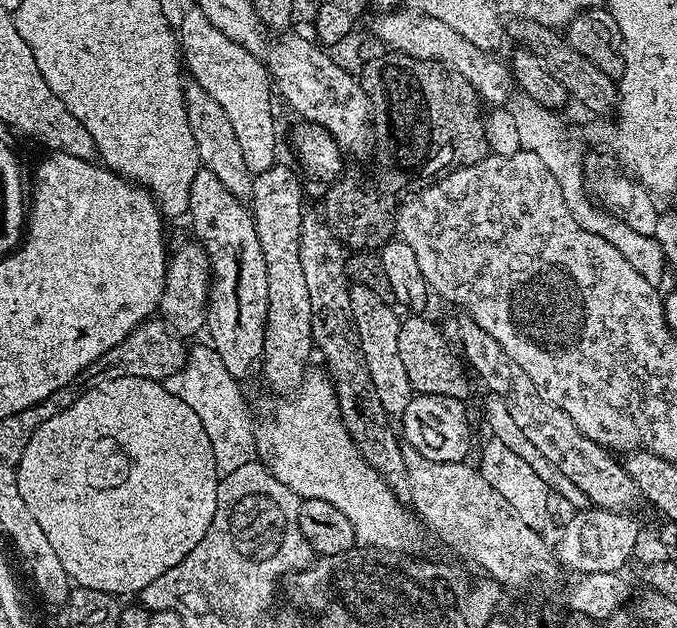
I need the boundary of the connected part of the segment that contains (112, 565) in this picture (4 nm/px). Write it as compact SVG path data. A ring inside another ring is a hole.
M111 378L101 379L93 383L92 388L85 387L78 399L69 408L54 414L30 438L26 450L22 454L19 464L15 465L16 481L18 482L18 494L22 494L22 502L26 502L30 514L34 514L38 526L42 526L42 534L46 534L50 546L54 546L54 554L62 561L69 581L73 585L88 587L90 590L108 592L117 598L128 598L131 594L139 594L154 578L166 574L170 566L178 566L198 542L210 530L210 522L214 518L214 510L218 506L218 486L221 477L216 471L214 462L214 450L210 446L210 438L206 438L206 430L202 430L202 422L182 398L174 398L170 390L164 388L163 383L158 380L147 380L146 378Z

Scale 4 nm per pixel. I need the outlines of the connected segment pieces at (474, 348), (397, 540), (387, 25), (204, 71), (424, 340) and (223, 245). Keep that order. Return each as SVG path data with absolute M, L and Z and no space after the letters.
M466 314L461 315L458 348L467 367L474 376L476 371L476 376L485 384L485 389L498 394L498 398L506 402L506 410L510 410L514 423L522 430L522 434L530 438L534 450L538 450L542 458L554 462L554 466L558 466L558 470L562 470L562 474L566 474L566 478L570 478L570 482L574 482L574 486L578 486L578 490L586 494L589 505L613 510L631 509L628 507L638 497L638 489L621 461L609 449L586 438L582 430L578 430L578 426L574 426L574 422L570 422L570 418L562 414L562 410L546 402L534 382L530 382L526 370L522 370L522 366L518 366L518 362L514 362L514 358L510 358L510 354L506 354L506 350L502 350L502 346L498 346L498 342L490 338L490 334L486 334L486 330L482 330L482 326L478 326Z
M323 367L314 368L305 372L304 380L296 391L283 398L276 398L273 404L265 406L260 417L255 417L255 459L263 464L266 471L274 474L278 482L290 486L290 490L294 490L294 494L301 500L322 498L322 502L330 502L330 506L342 510L342 514L350 518L350 526L354 526L354 534L361 545L397 554L415 553L412 551L420 544L421 521L409 511L406 504L404 509L404 504L400 501L403 499L360 456L358 446L354 446L346 426L340 421L340 407L332 380Z
M388 12L373 22L371 35L376 36L393 52L401 52L423 60L437 60L445 68L458 70L470 86L474 86L476 95L488 106L504 106L509 102L508 91L513 91L514 81L509 67L495 55L478 50L472 42L466 42L458 30L446 26L446 22L438 22L438 18L422 16L418 12Z
M189 7L190 10L178 24L178 39L180 41L180 54L183 67L193 76L195 87L206 90L222 110L226 110L226 118L230 118L230 126L234 126L234 138L238 138L238 147L242 150L242 158L246 158L246 166L254 174L268 170L277 163L276 156L276 120L272 117L272 96L274 100L274 85L269 77L264 63L250 50L246 50L238 42L226 38L206 14L198 7Z
M408 314L400 321L398 355L406 369L406 378L410 378L413 393L425 396L452 396L456 400L464 400L467 397L469 376L465 361L453 345L453 349L448 345L448 340L440 333L439 326L431 324L426 317L424 314Z
M201 167L194 180L190 182L190 202L187 215L192 216L192 232L208 255L210 269L210 287L208 289L208 315L206 317L207 339L212 349L222 358L222 366L230 370L237 378L245 378L261 363L263 354L263 332L267 316L267 274L266 260L262 256L262 246L258 242L258 233L251 211L241 201L218 182L218 177L208 168Z

